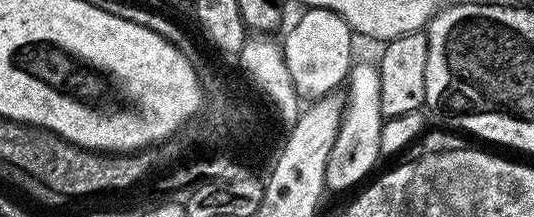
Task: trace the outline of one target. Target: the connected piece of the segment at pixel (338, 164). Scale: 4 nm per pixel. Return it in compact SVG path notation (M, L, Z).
M374 62L359 63L347 79L343 119L339 122L339 132L328 157L326 186L331 191L345 191L355 186L358 188L368 178L366 175L374 169L375 162L381 159L379 147L384 122L385 116L381 113L381 77L378 66Z

